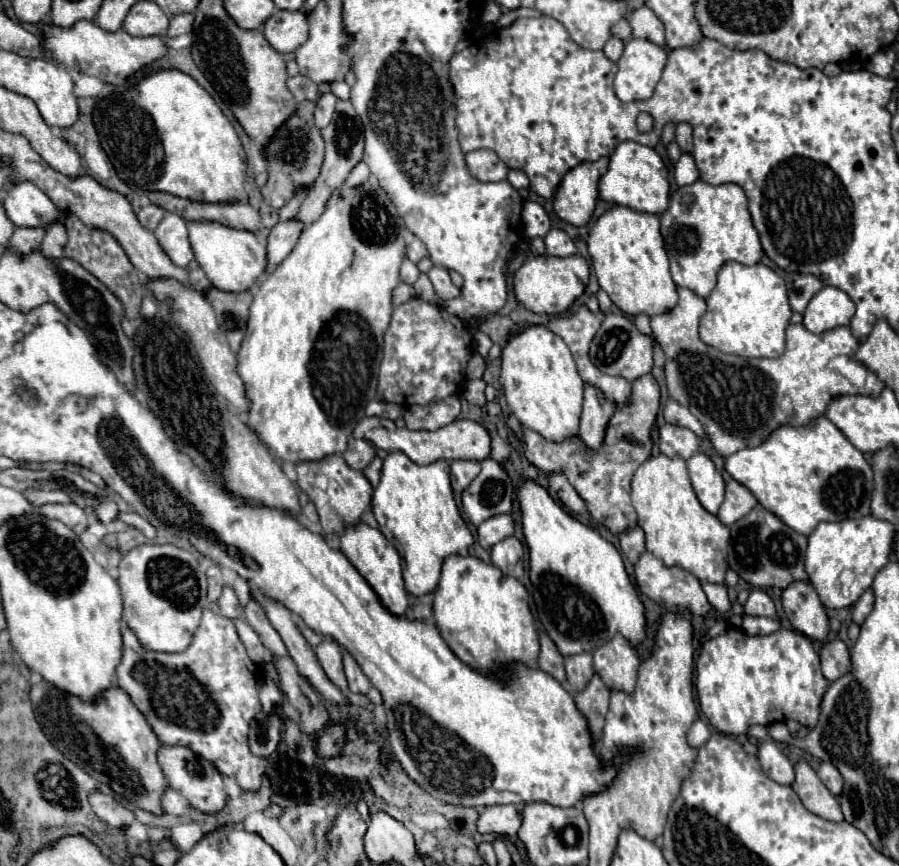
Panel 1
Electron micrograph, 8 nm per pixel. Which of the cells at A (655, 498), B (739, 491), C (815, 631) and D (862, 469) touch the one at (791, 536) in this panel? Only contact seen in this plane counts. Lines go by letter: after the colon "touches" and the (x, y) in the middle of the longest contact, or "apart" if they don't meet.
A: touches (729, 535)
B: touches (743, 515)
C: touches (793, 580)
D: touches (782, 520)

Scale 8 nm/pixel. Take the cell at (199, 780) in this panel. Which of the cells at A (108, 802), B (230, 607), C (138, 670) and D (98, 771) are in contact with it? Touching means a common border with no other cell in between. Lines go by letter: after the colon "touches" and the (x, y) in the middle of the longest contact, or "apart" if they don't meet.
A: apart
B: apart
C: touches (196, 754)
D: touches (161, 767)

